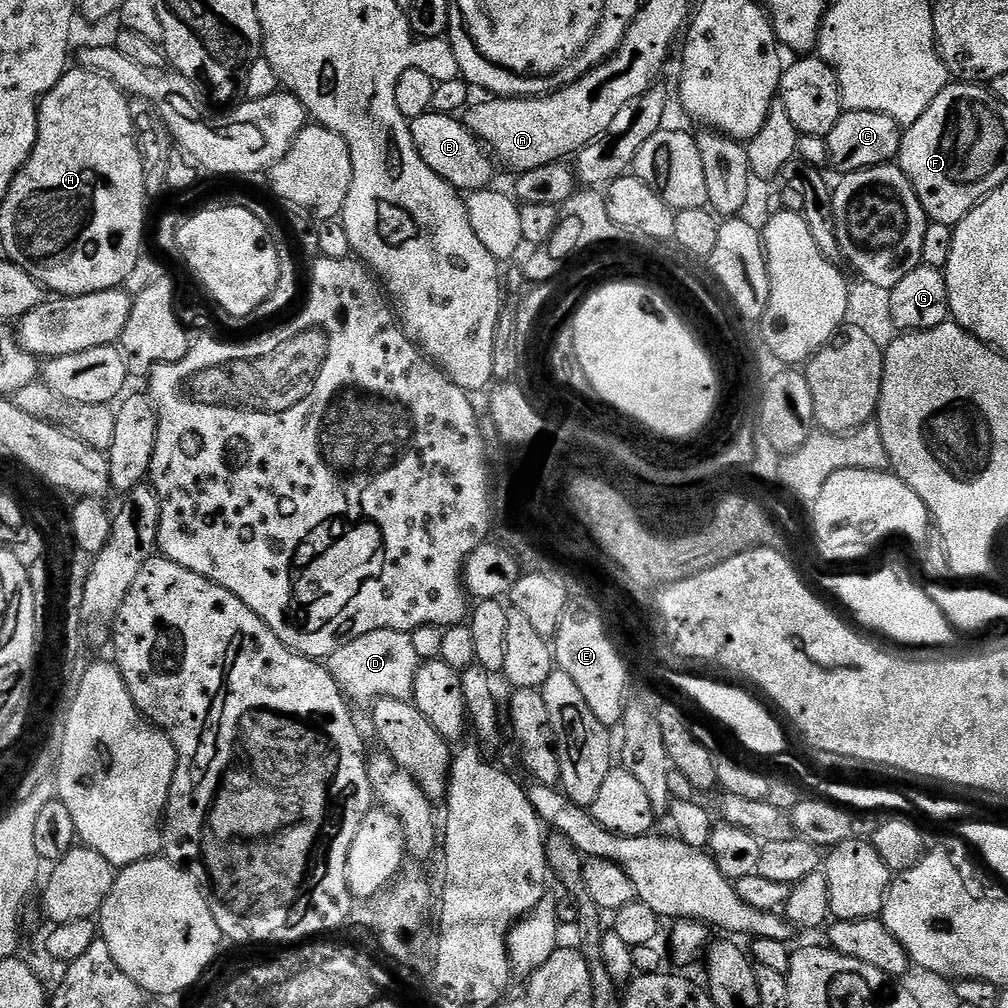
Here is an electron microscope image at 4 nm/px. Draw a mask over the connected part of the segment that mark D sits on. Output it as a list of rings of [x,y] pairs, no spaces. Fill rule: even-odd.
[[[370,630],[362,638],[346,642],[327,657],[326,667],[349,701],[357,700],[365,706],[382,698],[411,700],[414,690],[414,678],[422,661],[414,651],[414,642],[407,632],[398,630]]]

